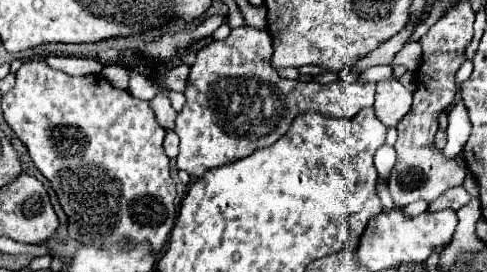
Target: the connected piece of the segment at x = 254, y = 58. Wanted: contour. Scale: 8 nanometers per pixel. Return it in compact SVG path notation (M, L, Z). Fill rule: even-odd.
M249 25L231 29L231 35L223 41L211 41L203 49L197 51L195 63L191 65L189 73L189 85L185 91L187 103L183 111L177 115L175 121L175 133L181 137L179 155L177 155L177 167L185 169L191 177L201 177L207 173L207 169L229 165L233 161L239 161L253 153L255 149L263 149L279 141L291 127L291 121L307 111L317 111L323 117L353 117L365 107L373 107L375 97L375 83L329 83L321 85L315 81L299 81L299 79L283 79L273 67L271 67L271 37L265 29L255 29ZM221 81L229 81L229 91L217 91Z

